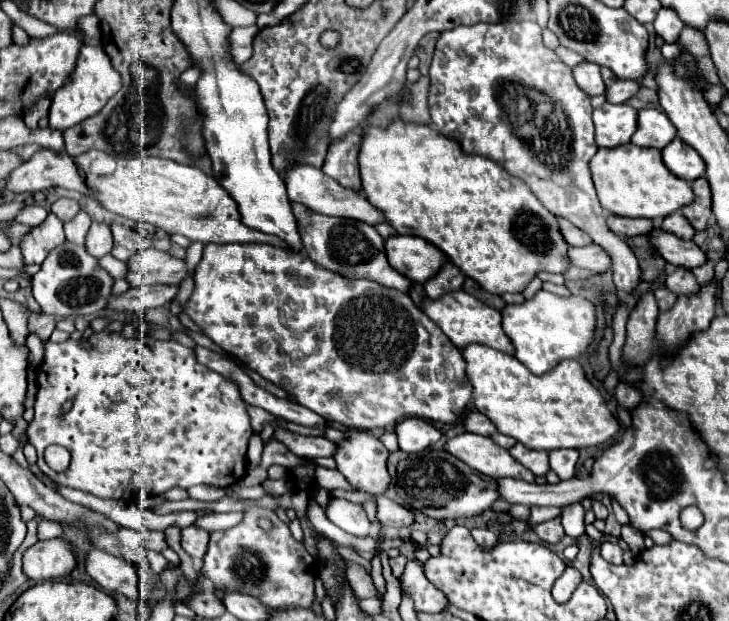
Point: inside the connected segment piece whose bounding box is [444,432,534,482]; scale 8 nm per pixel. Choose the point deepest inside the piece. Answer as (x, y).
(481, 453)

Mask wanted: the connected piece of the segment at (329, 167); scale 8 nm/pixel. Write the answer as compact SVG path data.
M354 130L344 136L344 140L334 142L328 148L326 166L322 166L322 172L326 172L332 180L338 184L344 184L350 190L360 192L360 174L358 174L358 146L360 146L362 130Z

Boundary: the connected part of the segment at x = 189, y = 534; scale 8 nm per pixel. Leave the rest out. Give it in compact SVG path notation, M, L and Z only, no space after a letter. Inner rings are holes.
M186 526L182 528L182 548L192 556L192 558L204 558L206 548L208 548L208 532L200 530L198 526Z

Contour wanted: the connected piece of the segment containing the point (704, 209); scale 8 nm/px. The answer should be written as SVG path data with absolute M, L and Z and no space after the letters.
M704 176L694 180L692 182L692 190L696 194L696 198L694 198L694 202L690 206L682 208L682 214L690 220L690 224L696 230L706 230L708 220L712 216L712 194L710 194L708 180Z

